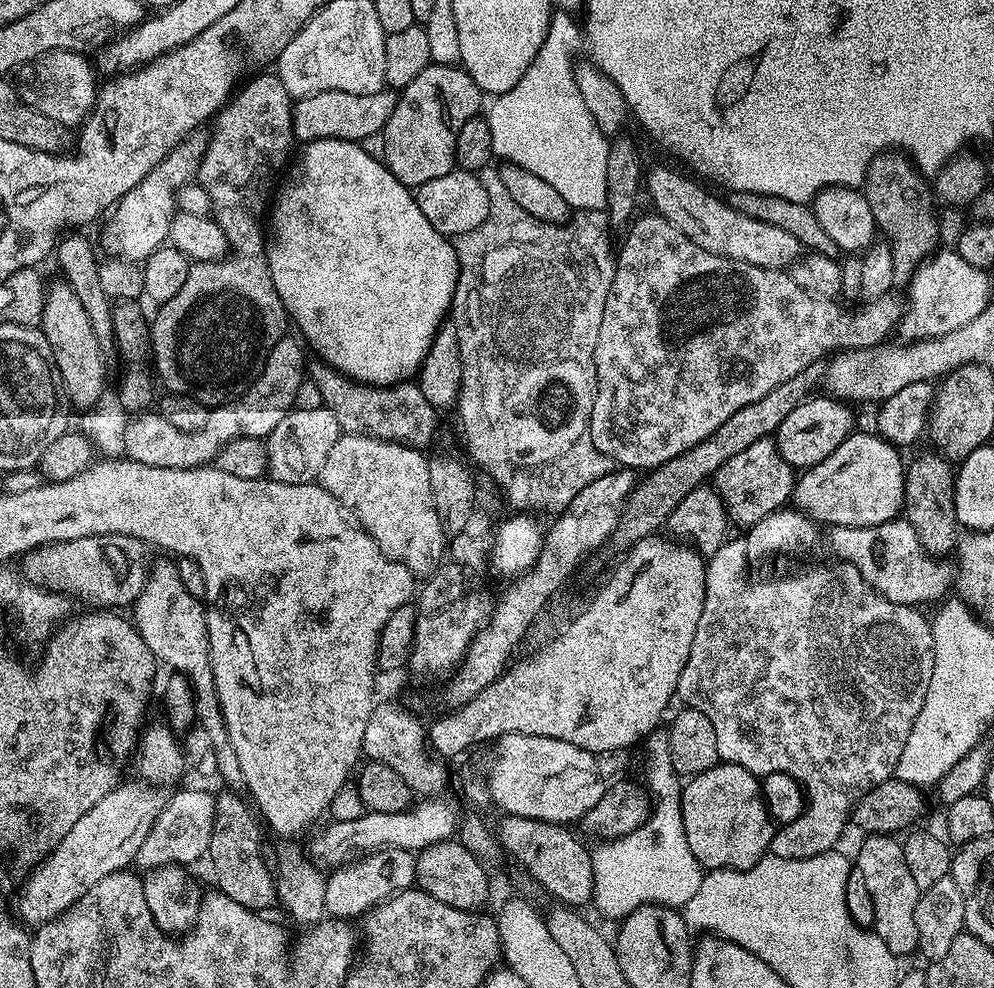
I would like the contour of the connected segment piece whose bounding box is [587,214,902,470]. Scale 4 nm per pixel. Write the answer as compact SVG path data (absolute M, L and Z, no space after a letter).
M649 214L649 216L642 217L640 221L638 220L627 229L629 232L624 245L621 248L619 245L618 255L614 260L610 294L606 298L602 326L598 329L598 346L594 346L596 397L587 439L592 441L592 445L602 455L617 465L633 470L641 470L640 468L651 470L662 463L669 462L670 459L676 458L684 451L690 450L691 447L698 446L710 434L714 434L722 426L722 422L725 422L732 414L737 414L738 410L744 406L758 402L770 390L782 385L787 379L793 378L815 360L823 360L837 350L881 347L887 341L884 339L891 332L893 335L897 331L902 319L902 304L895 300L895 295L882 296L878 300L860 306L864 308L858 309L857 312L847 312L846 309L839 308L839 303L831 300L817 300L815 296L802 290L802 286L798 286L798 282L794 282L794 278L787 271L779 268L759 268L750 266L746 262L710 254L702 250L702 246L690 242L690 238L686 238L670 222L666 222L655 214Z

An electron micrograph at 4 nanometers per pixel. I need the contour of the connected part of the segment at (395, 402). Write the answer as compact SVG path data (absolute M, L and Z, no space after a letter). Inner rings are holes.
M316 358L307 365L307 375L318 386L324 399L323 407L328 408L338 418L341 429L353 436L374 436L380 440L408 444L425 449L434 438L438 426L438 410L426 401L426 396L417 383L400 381L394 385L367 385L359 380L349 380L337 368L330 367Z

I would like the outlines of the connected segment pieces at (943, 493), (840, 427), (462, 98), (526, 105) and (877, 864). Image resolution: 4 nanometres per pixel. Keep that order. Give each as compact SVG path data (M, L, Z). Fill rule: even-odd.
M934 450L918 455L912 462L910 460L905 467L903 494L903 517L914 528L924 549L937 558L951 553L958 538L955 473L951 461Z
M818 395L795 406L774 433L778 454L793 470L813 468L822 462L822 458L830 458L830 454L834 454L834 450L838 450L838 446L842 446L844 439L854 431L852 412L848 409L851 407L831 395Z
M428 64L410 86L399 89L394 114L386 122L384 164L408 188L422 187L457 167L455 140L468 119L481 115L482 93L463 67L450 64Z
M557 11L552 17L546 38L526 74L518 78L518 82L510 90L499 93L495 97L496 104L487 105L486 119L493 139L493 150L501 161L515 164L517 168L526 170L542 182L550 182L562 198L566 198L569 209L600 210L607 202L607 164L604 162L604 146L596 143L600 128L592 123L590 110L584 107L584 99L576 85L576 73L572 55L580 44L580 28L567 12Z
M895 835L863 837L860 849L854 856L854 868L860 871L860 880L872 899L872 924L871 927L886 942L890 954L904 958L918 948L918 926L914 926L914 910L918 906L921 889L918 882L906 867L904 845Z

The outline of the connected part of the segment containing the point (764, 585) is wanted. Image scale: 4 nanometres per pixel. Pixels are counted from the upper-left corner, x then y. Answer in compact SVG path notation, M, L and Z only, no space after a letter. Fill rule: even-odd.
M785 506L780 509L779 512L771 512L766 518L762 518L762 522L753 524L751 528L747 529L737 540L729 539L725 542L719 550L717 550L712 556L707 557L706 571L704 573L704 601L702 602L702 618L698 618L698 630L694 630L694 646L690 646L690 658L686 658L686 666L682 670L680 675L680 681L676 687L679 699L684 699L683 703L689 708L701 708L706 714L706 718L710 718L710 722L714 722L714 734L720 732L720 746L718 747L718 754L724 752L724 748L776 748L776 760L780 760L780 768L788 768L788 774L792 772L852 772L852 776L804 776L803 782L800 783L800 787L804 789L804 813L798 817L794 822L777 827L772 832L772 842L770 845L771 855L778 858L790 858L791 860L801 860L802 858L814 858L818 854L823 852L831 852L837 847L836 844L840 840L840 835L844 832L844 827L849 827L850 813L852 807L866 795L870 790L874 790L874 786L878 786L882 782L893 779L896 775L896 767L898 766L898 758L902 758L902 746L906 746L906 738L910 738L910 730L912 729L912 723L914 718L918 718L918 710L922 710L922 702L926 702L926 686L930 686L930 674L934 670L934 638L932 637L932 626L929 617L923 616L919 607L911 604L895 604L890 602L886 598L882 598L870 588L862 578L862 574L853 564L845 564L843 562L835 562L836 564L816 564L813 568L804 568L801 572L796 572L793 576L776 576L773 580L751 580L747 576L748 563L751 560L760 560L763 556L776 556L779 552L796 552L803 544L812 544L816 540L816 531L818 531L818 525L815 520L810 516L804 515L799 510L793 510L791 507ZM840 704L868 704L868 708L872 708L872 712L876 712L876 716L868 716L868 720L860 720L860 712L852 712L852 708L840 708Z

